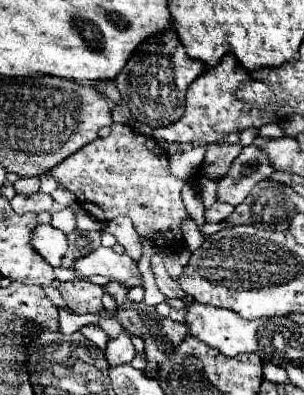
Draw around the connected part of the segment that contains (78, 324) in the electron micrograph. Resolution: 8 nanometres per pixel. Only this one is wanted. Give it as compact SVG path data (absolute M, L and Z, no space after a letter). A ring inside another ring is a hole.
M60 308L60 330L64 330L66 334L72 334L76 330L80 330L84 324L92 324L92 322L98 322L100 316L74 316L66 310Z

